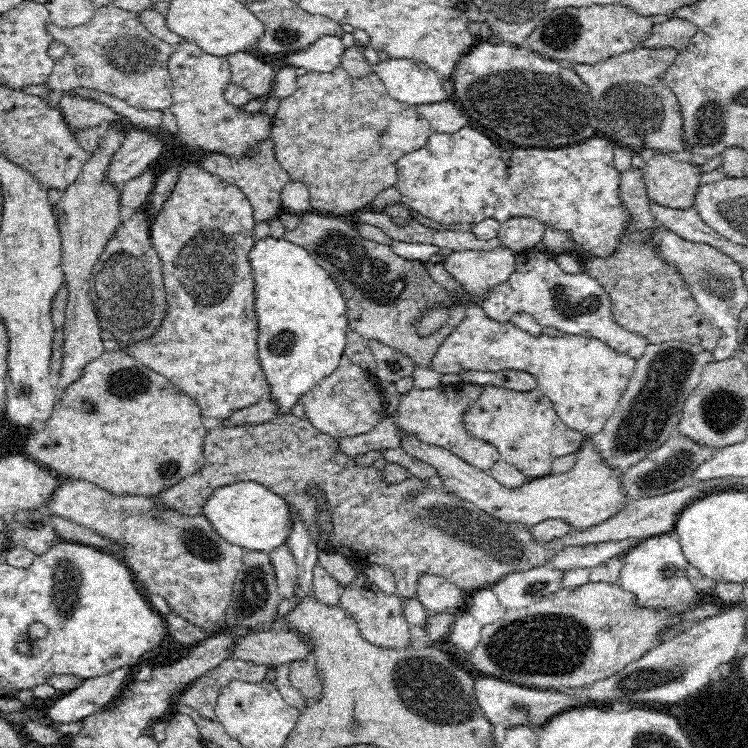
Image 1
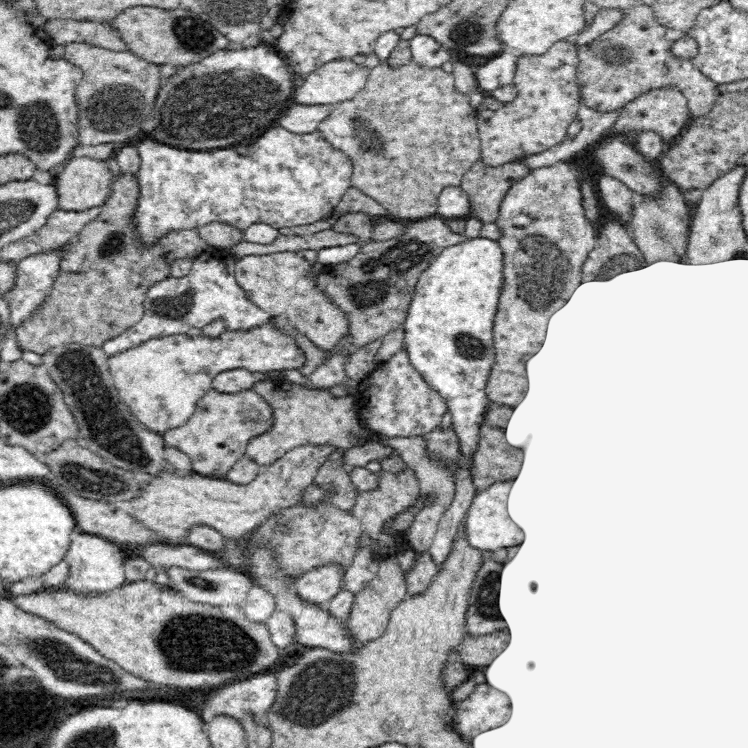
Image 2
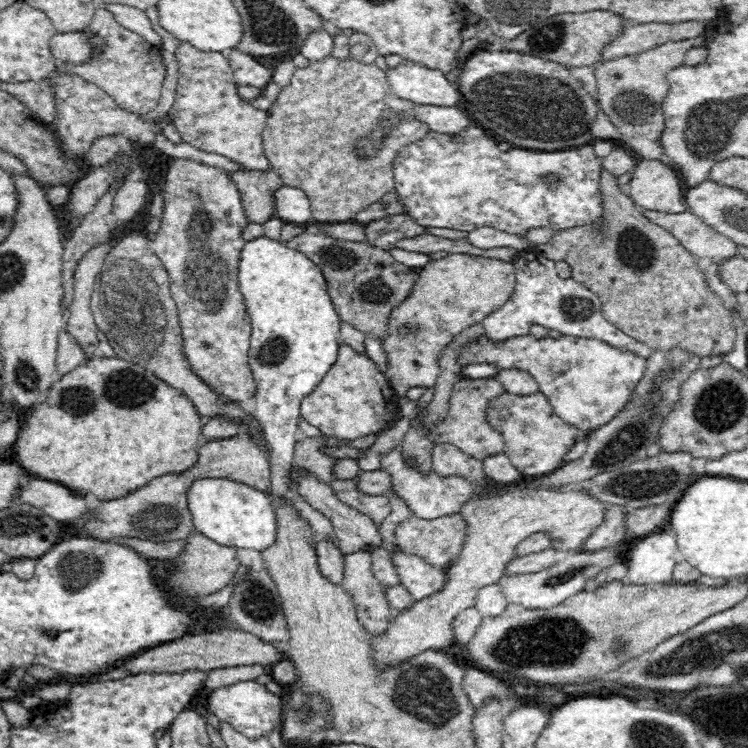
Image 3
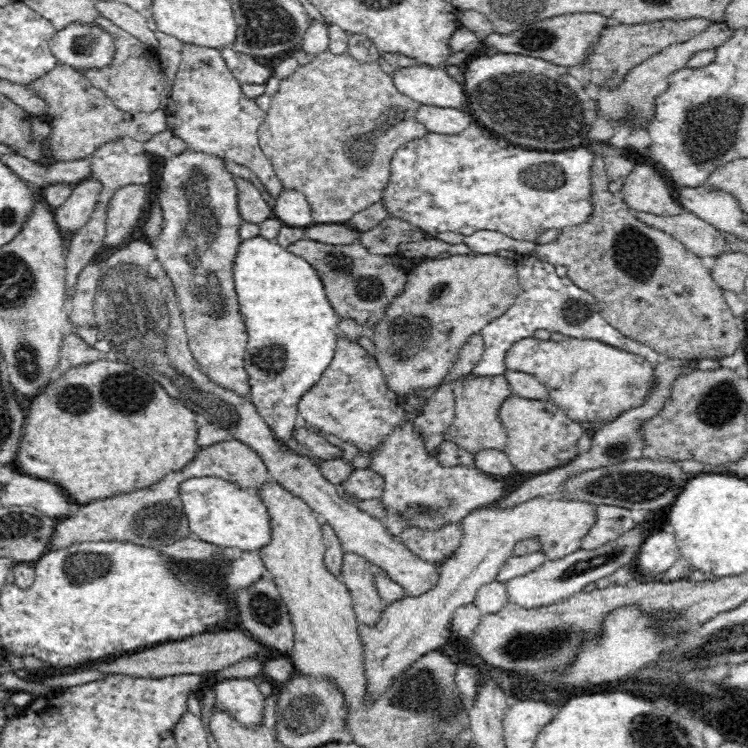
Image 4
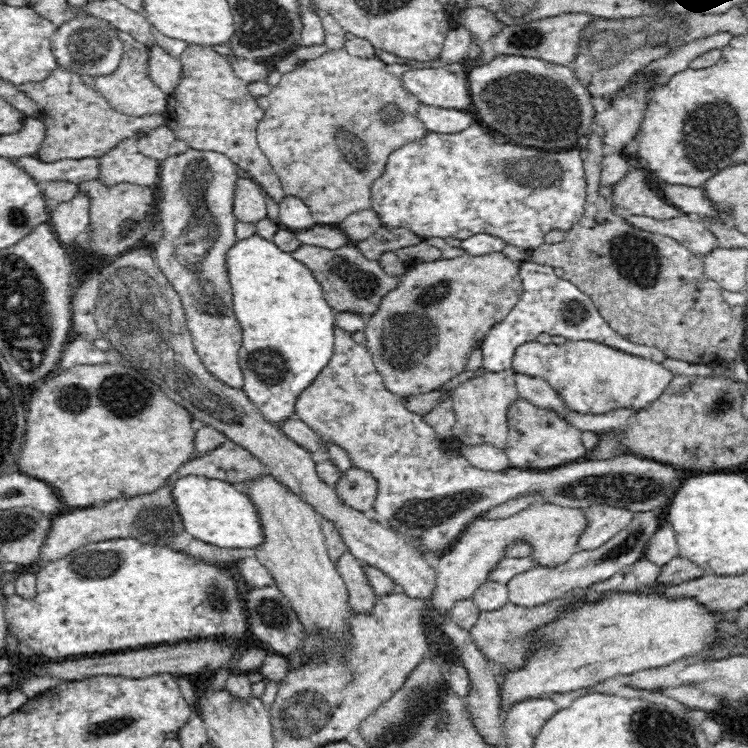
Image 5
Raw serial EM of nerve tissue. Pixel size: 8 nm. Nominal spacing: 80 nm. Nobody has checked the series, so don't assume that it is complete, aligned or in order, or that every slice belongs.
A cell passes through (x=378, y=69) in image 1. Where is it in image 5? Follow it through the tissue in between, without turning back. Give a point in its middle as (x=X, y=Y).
(x=434, y=87)

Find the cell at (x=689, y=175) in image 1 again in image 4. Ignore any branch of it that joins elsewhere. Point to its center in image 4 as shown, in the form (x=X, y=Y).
(x=646, y=190)

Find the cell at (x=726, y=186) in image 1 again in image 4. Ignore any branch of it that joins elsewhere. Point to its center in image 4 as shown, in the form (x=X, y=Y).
(x=721, y=209)

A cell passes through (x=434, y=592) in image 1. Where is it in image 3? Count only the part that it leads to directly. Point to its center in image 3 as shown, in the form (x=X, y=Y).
(x=422, y=580)

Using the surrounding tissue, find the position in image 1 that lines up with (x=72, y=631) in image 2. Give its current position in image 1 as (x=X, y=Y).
(x=675, y=631)

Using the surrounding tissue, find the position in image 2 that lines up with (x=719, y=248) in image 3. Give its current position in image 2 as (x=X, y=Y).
(x=28, y=248)

